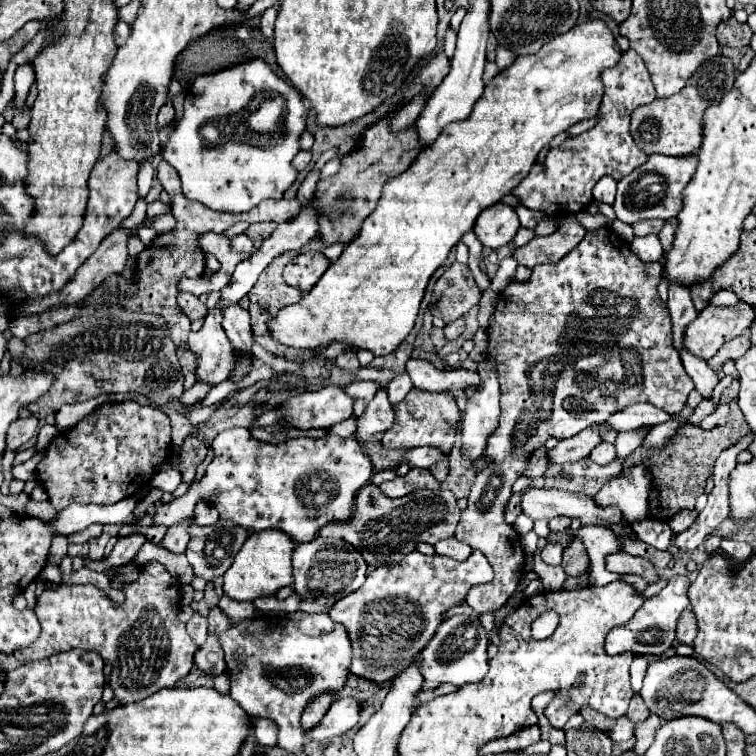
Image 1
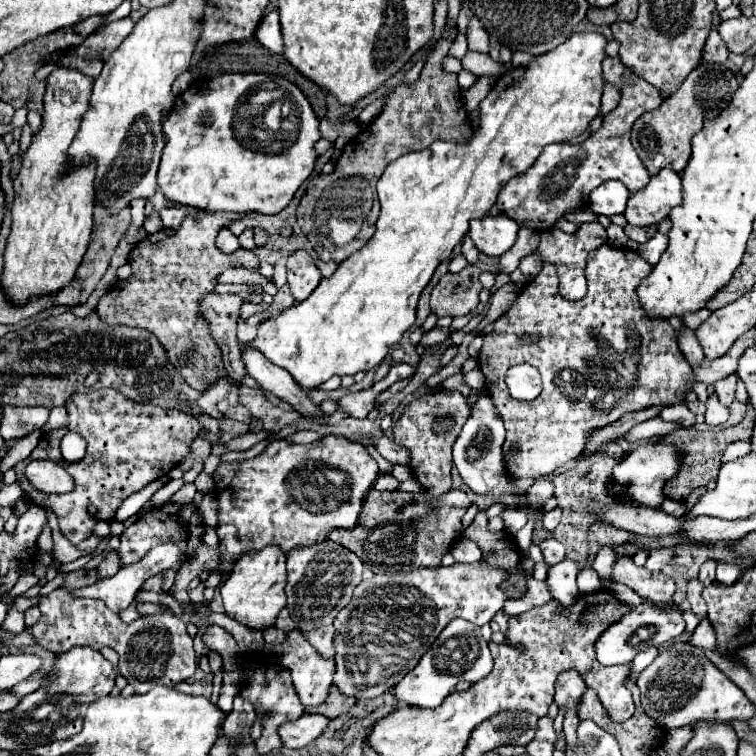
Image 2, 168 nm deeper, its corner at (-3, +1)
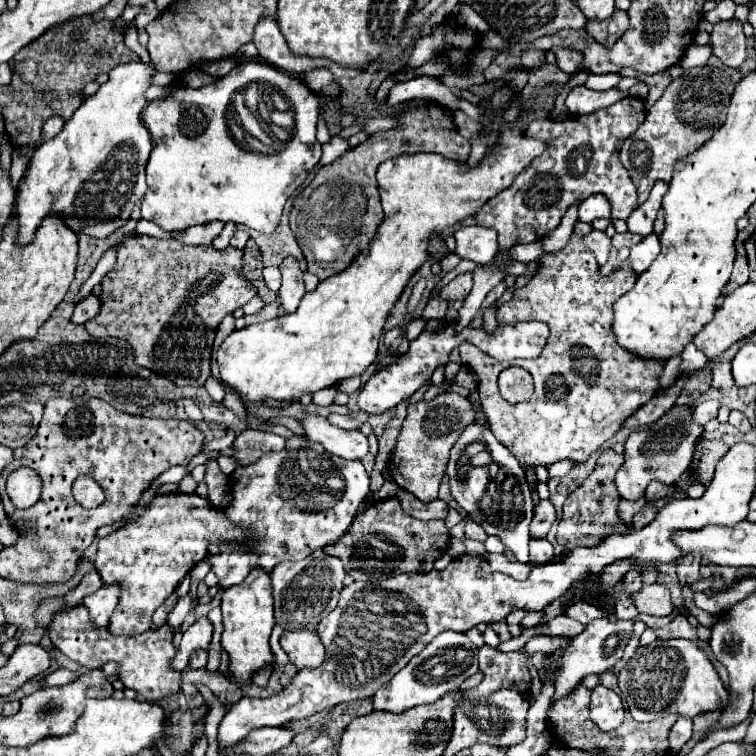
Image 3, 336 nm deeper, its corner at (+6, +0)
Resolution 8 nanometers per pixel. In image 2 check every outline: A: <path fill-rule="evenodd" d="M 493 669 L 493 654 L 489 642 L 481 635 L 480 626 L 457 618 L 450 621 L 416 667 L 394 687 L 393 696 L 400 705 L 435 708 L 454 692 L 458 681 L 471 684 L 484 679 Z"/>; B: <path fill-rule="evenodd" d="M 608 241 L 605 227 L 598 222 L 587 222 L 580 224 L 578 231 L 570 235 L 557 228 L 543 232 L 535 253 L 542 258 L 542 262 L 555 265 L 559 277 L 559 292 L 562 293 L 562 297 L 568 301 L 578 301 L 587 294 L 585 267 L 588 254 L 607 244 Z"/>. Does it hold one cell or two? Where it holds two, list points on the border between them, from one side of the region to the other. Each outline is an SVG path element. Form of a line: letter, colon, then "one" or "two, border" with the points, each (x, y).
A: one
B: one

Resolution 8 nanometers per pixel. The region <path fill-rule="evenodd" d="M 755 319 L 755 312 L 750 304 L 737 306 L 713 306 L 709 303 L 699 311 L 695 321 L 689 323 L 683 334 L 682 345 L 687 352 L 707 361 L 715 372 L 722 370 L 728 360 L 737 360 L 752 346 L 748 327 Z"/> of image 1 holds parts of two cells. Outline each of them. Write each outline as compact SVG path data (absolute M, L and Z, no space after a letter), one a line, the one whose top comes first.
M709 303L699 311L695 321L686 326L683 348L693 356L708 361L724 344L748 329L754 319L755 312L750 304L713 306Z
M749 329L743 330L743 333L739 336L724 344L723 347L718 350L717 354L707 361L707 364L715 372L719 372L728 360L737 360L737 358L743 356L751 346L750 331Z

